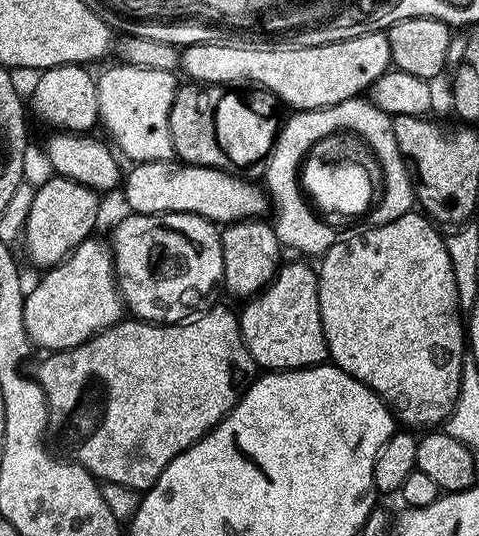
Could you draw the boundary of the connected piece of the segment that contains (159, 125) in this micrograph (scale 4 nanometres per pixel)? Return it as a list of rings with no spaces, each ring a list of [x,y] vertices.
[[[118,64],[97,77],[96,91],[99,93],[100,124],[105,125],[112,139],[117,143],[116,148],[127,156],[133,163],[143,161],[168,161],[174,156],[173,141],[170,139],[170,111],[174,103],[174,95],[179,87],[176,74],[169,71],[137,68],[134,65]]]

